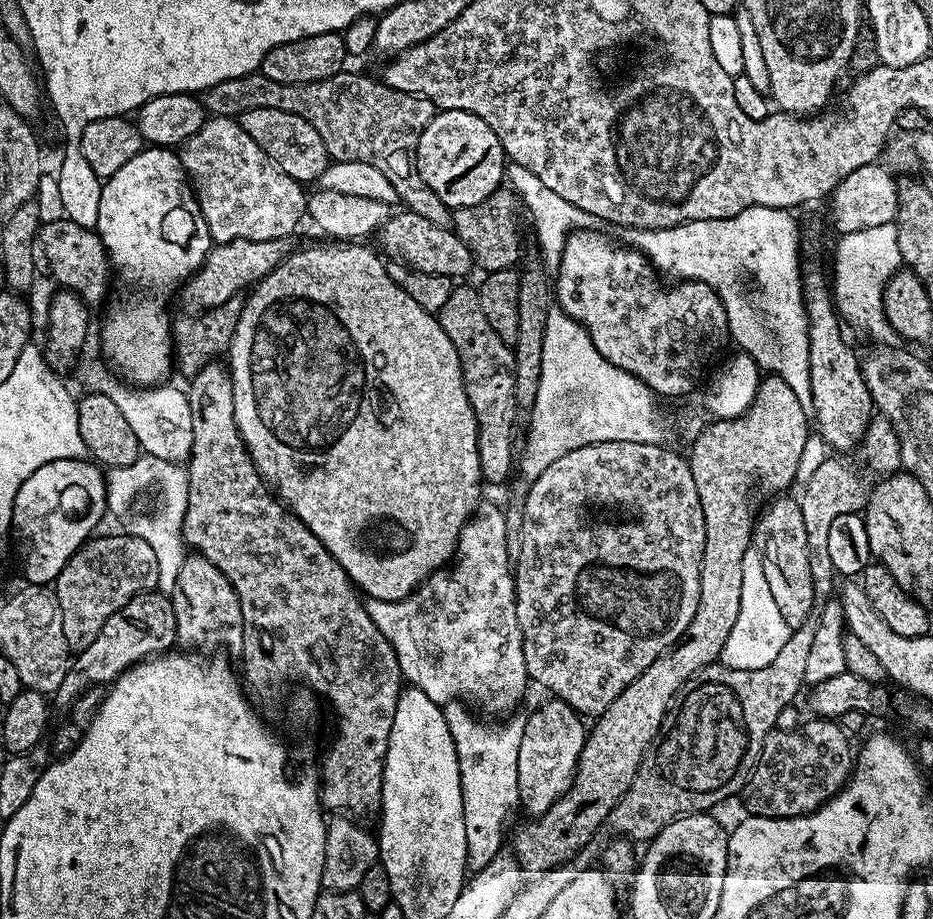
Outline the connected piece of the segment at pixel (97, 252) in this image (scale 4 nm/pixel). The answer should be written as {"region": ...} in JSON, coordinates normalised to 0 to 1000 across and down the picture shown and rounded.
{"region":[[[72,237],[49,242],[43,246],[41,264],[49,274],[55,304],[60,304],[65,314],[86,323],[94,333],[110,329],[116,318],[116,304],[122,300],[122,292],[102,250],[90,249]]]}

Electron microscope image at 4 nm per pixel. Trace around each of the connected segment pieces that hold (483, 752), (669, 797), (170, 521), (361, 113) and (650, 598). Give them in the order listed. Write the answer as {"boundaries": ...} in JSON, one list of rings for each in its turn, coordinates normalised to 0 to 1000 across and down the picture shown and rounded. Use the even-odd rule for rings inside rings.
{"boundaries":[[[[486,764],[475,767],[478,790],[482,790],[482,799],[487,803],[487,812],[491,820],[493,835],[493,854],[495,855],[495,881],[499,890],[499,934],[502,935],[501,948],[514,949],[529,934],[537,930],[536,913],[540,910],[540,896],[549,884],[549,878],[554,878],[557,861],[555,860],[555,812],[559,807],[562,789],[555,782],[546,788],[536,788],[531,792],[527,788],[518,788],[509,783],[502,776],[503,767],[497,764]]],[[[943,450],[939,454],[936,454],[935,457],[931,458],[931,461],[927,466],[926,474],[922,480],[920,493],[921,492],[922,498],[926,503],[926,506],[924,506],[922,509],[917,507],[911,507],[898,501],[900,498],[896,496],[889,496],[886,499],[884,499],[880,507],[877,507],[876,511],[872,511],[865,517],[865,520],[863,521],[865,524],[862,529],[862,533],[855,542],[857,545],[857,554],[860,555],[860,566],[863,569],[868,625],[871,630],[874,644],[871,659],[866,665],[863,676],[846,687],[842,703],[838,703],[838,707],[834,707],[834,712],[831,714],[830,720],[825,720],[825,725],[817,725],[817,729],[791,729],[790,727],[779,727],[777,723],[771,720],[766,723],[759,723],[751,731],[746,731],[737,739],[736,742],[734,742],[734,744],[730,746],[727,761],[723,763],[723,765],[721,765],[716,778],[713,779],[710,790],[705,794],[705,799],[699,805],[699,811],[695,813],[692,820],[688,825],[688,829],[684,834],[680,851],[675,851],[675,855],[671,860],[671,864],[667,869],[665,869],[665,872],[660,874],[658,881],[652,887],[651,896],[654,898],[654,901],[656,897],[656,901],[658,903],[657,906],[672,910],[673,913],[678,916],[687,916],[686,914],[690,914],[689,916],[697,916],[704,910],[704,908],[707,906],[707,904],[711,903],[712,900],[715,899],[715,897],[717,897],[717,894],[723,892],[725,889],[735,888],[743,884],[759,884],[760,881],[763,881],[763,878],[765,878],[766,875],[772,875],[775,873],[775,871],[782,869],[789,861],[790,865],[790,863],[792,863],[794,859],[801,854],[802,847],[806,843],[806,836],[812,829],[812,825],[815,824],[817,807],[821,807],[823,800],[825,800],[833,789],[837,787],[836,778],[844,773],[845,765],[847,765],[848,762],[856,755],[857,748],[863,748],[864,744],[862,739],[862,734],[864,733],[864,719],[868,712],[868,703],[870,700],[872,700],[872,686],[877,686],[877,680],[881,675],[881,665],[884,664],[884,661],[887,658],[887,655],[892,651],[893,644],[896,640],[896,632],[894,633],[894,630],[896,630],[896,624],[893,620],[893,612],[890,609],[890,601],[886,597],[886,582],[890,581],[891,569],[893,569],[901,559],[917,557],[923,558],[925,556],[927,550],[930,548],[930,540],[937,529],[937,524],[934,520],[935,517],[939,518],[938,520],[945,520],[950,517],[957,517],[966,510],[967,503],[965,479],[961,477],[960,467],[955,464],[951,453]]],[[[151,494],[139,507],[119,510],[114,521],[116,523],[116,557],[119,560],[135,560],[140,555],[141,547],[162,531],[168,531],[171,534],[171,550],[164,557],[148,563],[143,568],[139,579],[140,582],[152,585],[152,590],[158,590],[165,597],[165,604],[169,607],[167,640],[177,646],[183,646],[191,633],[191,620],[195,620],[195,612],[199,604],[197,564],[202,545],[202,515],[198,506]]],[[[275,76],[259,85],[242,85],[242,89],[225,94],[217,101],[217,112],[224,127],[255,128],[264,120],[286,118],[319,124],[319,128],[328,128],[328,133],[341,141],[357,175],[378,174],[405,181],[405,185],[418,194],[426,219],[436,230],[450,233],[457,237],[457,242],[465,242],[465,246],[478,248],[484,243],[484,231],[476,223],[474,215],[469,215],[469,211],[465,211],[457,198],[452,198],[446,184],[444,168],[449,147],[465,125],[464,113],[453,104],[422,98],[411,86],[398,87],[376,76],[327,91],[294,89]]],[[[637,481],[636,483],[629,483],[623,487],[611,490],[607,494],[602,494],[602,498],[589,503],[589,507],[585,507],[585,511],[581,511],[581,516],[577,516],[574,523],[571,527],[567,527],[564,542],[559,545],[559,552],[562,558],[559,559],[557,588],[551,593],[551,626],[553,628],[553,667],[555,668],[555,681],[559,686],[559,712],[564,716],[564,729],[566,730],[567,741],[571,745],[580,744],[581,748],[588,749],[592,752],[588,754],[595,761],[606,762],[618,777],[625,777],[627,780],[631,779],[630,781],[638,781],[644,775],[652,771],[654,764],[658,764],[658,760],[662,760],[662,755],[667,755],[667,751],[671,751],[671,746],[675,746],[675,742],[680,742],[680,738],[684,738],[684,733],[688,733],[688,729],[692,729],[692,725],[697,725],[697,720],[704,718],[714,706],[720,704],[728,696],[729,692],[735,686],[735,681],[740,681],[740,672],[744,672],[744,668],[748,664],[752,598],[757,594],[757,568],[752,564],[752,546],[748,546],[748,533],[744,529],[744,516],[740,516],[740,507],[736,499],[730,493],[728,496],[727,493],[719,492],[716,485],[712,483],[693,483],[692,481]],[[633,548],[644,548],[647,553],[666,553],[671,560],[678,561],[678,566],[673,566],[670,570],[630,570],[630,552]]]]}

